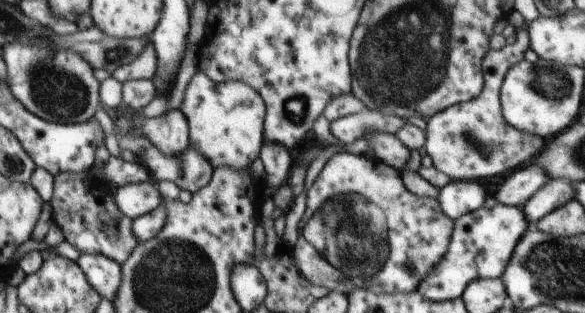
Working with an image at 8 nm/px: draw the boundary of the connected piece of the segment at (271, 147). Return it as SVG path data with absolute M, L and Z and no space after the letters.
M265 139L259 157L262 158L267 171L267 186L280 186L290 177L292 157L283 145Z

